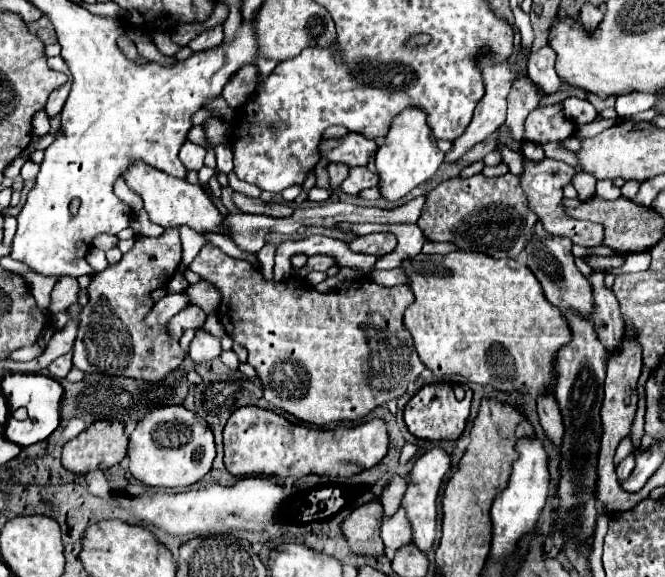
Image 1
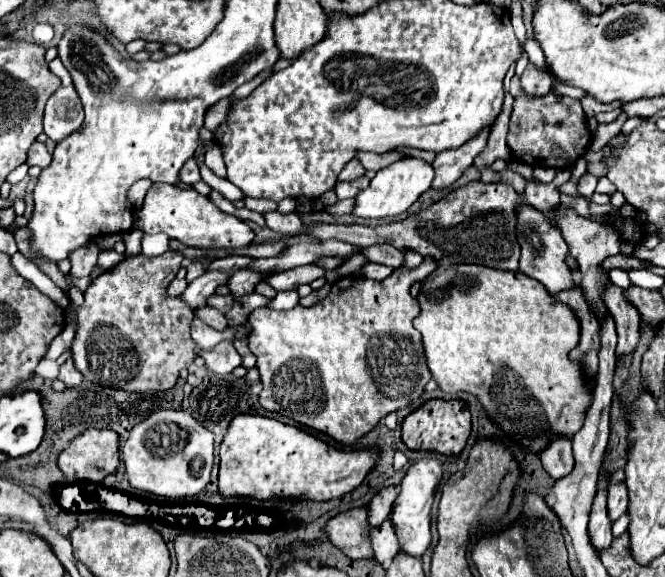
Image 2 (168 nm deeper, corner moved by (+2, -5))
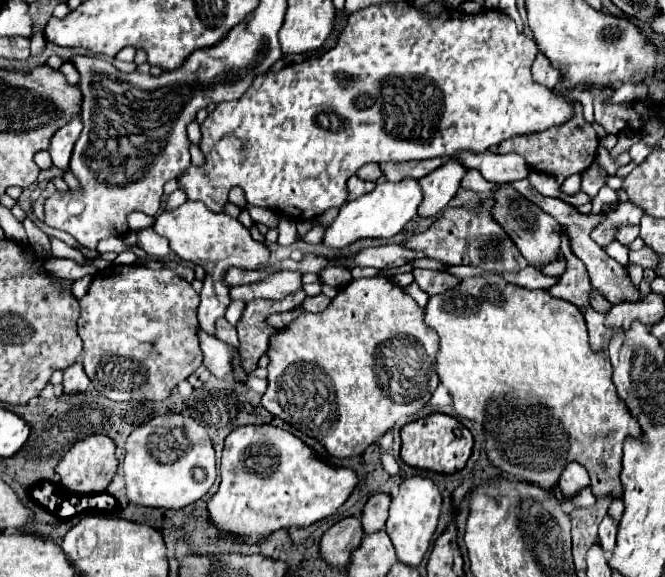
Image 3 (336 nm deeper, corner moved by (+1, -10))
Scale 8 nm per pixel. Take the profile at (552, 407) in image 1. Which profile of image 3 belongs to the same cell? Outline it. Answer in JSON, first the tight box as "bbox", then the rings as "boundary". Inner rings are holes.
{"bbox":[558,462,590,498],"boundary":[[[572,462],[568,464],[568,468],[562,472],[558,488],[566,498],[572,498],[574,494],[578,494],[582,488],[590,486],[590,476],[586,472],[586,468],[582,468],[580,464]]]}

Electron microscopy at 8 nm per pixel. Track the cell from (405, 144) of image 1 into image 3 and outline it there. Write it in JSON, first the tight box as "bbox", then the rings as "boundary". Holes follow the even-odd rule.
{"bbox":[324,178,422,250],"boundary":[[[406,178],[402,182],[384,182],[352,202],[346,202],[340,208],[338,218],[326,228],[324,244],[332,250],[348,248],[350,244],[364,238],[392,238],[404,230],[404,226],[416,216],[416,208],[422,202],[422,190],[416,180]]]}

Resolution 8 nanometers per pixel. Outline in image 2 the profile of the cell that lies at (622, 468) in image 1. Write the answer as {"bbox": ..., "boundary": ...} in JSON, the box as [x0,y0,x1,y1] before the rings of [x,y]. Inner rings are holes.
{"bbox":[607,481,629,521],"boundary":[[[625,481],[623,483],[611,483],[609,485],[609,497],[607,497],[609,517],[615,521],[619,515],[623,515],[627,511],[627,505],[629,505],[629,493],[625,487]]]}

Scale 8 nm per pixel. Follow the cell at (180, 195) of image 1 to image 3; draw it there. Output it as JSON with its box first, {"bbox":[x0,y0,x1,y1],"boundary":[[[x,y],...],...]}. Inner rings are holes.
{"bbox":[154,202,270,336],"boundary":[[[184,202],[180,208],[172,212],[164,212],[158,216],[154,224],[154,232],[170,240],[172,252],[176,252],[182,260],[192,260],[206,270],[204,288],[200,292],[200,306],[198,306],[198,324],[212,336],[214,322],[224,316],[230,304],[230,286],[224,282],[224,274],[228,268],[244,268],[244,270],[258,270],[268,264],[270,252],[266,244],[252,240],[248,228],[244,228],[238,220],[230,218],[228,214],[216,214],[206,208],[202,202]]]}

